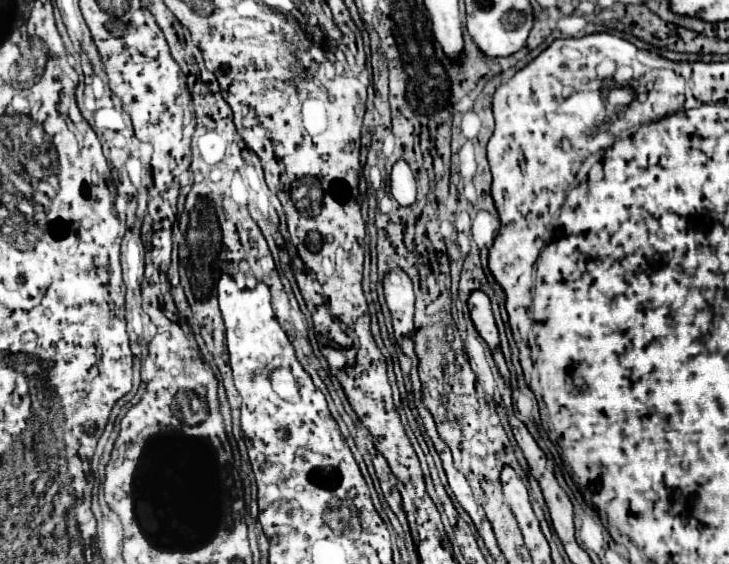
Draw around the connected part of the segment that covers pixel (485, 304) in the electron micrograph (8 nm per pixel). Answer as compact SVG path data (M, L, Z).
M473 291L469 295L469 313L471 319L479 331L479 335L487 341L487 345L493 349L499 345L499 335L497 335L497 325L493 319L493 311L491 311L491 301L483 291Z

